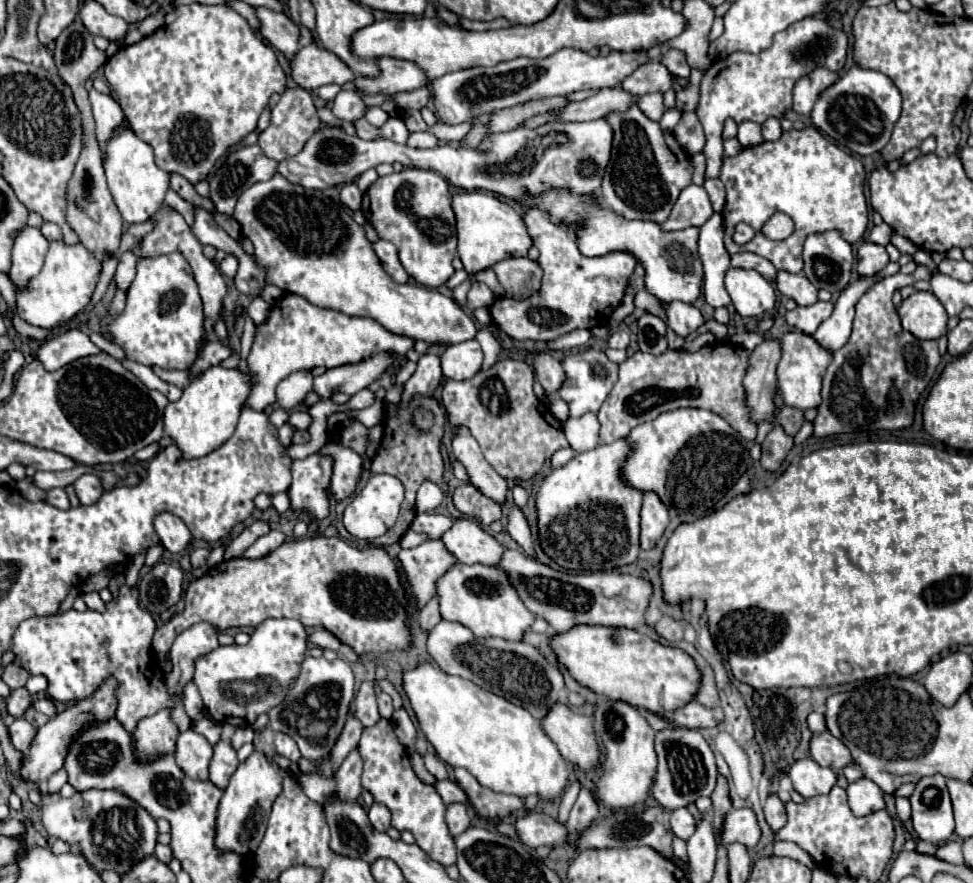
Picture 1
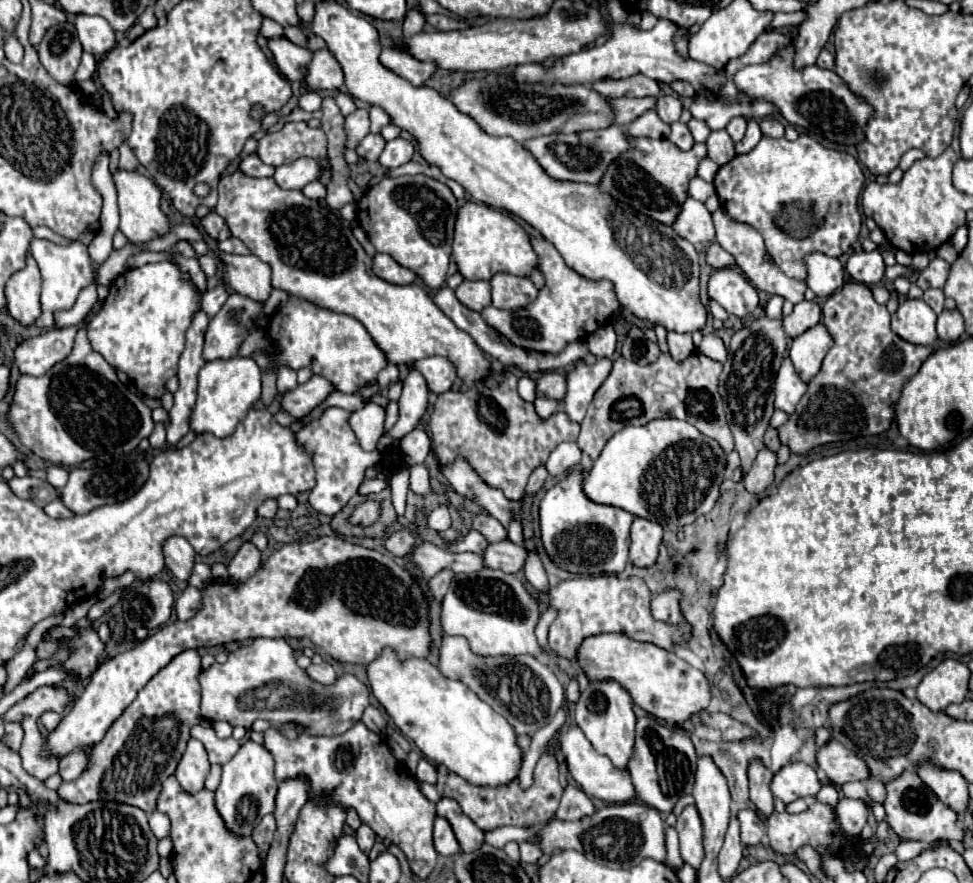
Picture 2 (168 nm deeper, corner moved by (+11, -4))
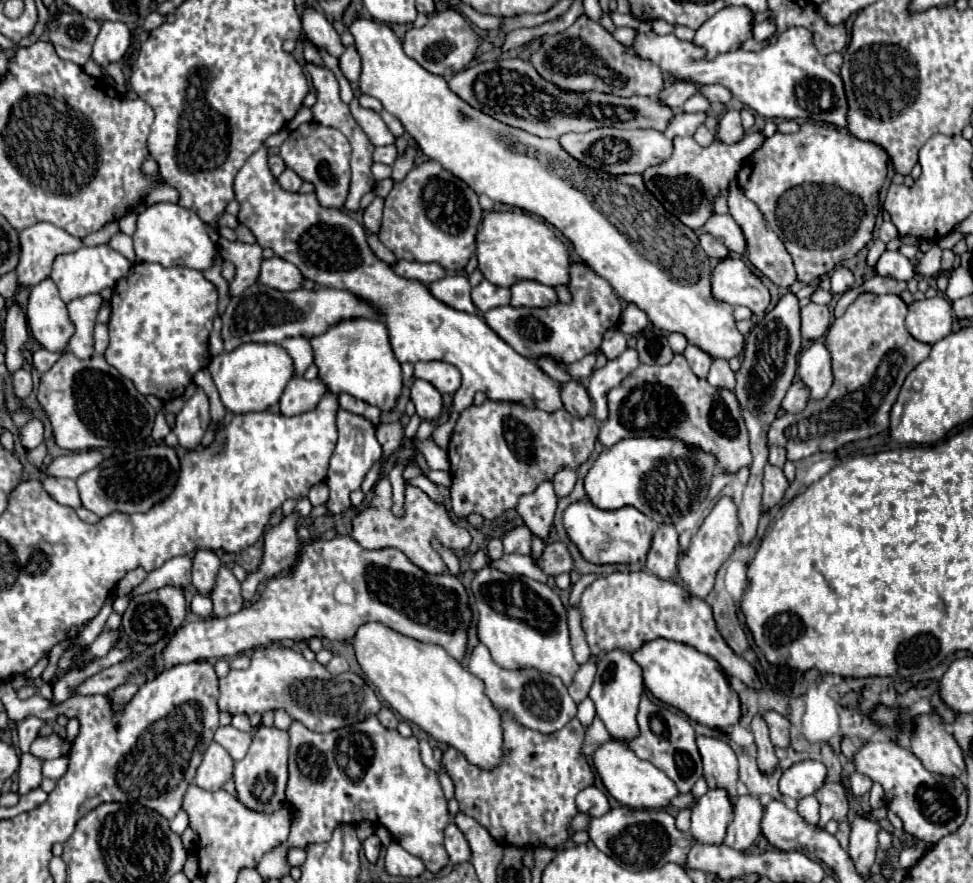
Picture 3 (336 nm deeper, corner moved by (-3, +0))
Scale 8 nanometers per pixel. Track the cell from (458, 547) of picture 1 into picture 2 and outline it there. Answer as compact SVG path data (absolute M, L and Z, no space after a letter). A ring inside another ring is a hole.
M500 541L488 545L484 551L484 563L490 569L500 569L504 573L518 573L524 567L524 561L528 557L528 549L522 545L514 545L512 541Z

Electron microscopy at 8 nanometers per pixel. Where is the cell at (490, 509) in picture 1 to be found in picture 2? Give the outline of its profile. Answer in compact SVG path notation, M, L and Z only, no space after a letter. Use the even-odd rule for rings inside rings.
M478 515L474 517L474 529L480 531L488 543L498 543L498 541L504 541L508 539L508 533L506 529L502 527L502 523L490 515Z

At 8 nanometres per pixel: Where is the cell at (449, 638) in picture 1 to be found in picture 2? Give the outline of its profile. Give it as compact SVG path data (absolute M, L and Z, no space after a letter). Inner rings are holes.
M444 637L440 647L440 663L438 669L448 679L462 681L468 685L482 701L486 701L494 711L498 711L518 735L534 735L540 727L548 725L556 711L564 703L564 689L550 667L532 655L518 657L480 657L474 655L464 637ZM500 685L500 697L498 697Z

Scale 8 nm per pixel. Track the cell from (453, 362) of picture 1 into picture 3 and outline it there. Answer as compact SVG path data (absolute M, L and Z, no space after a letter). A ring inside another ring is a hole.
M420 361L414 365L414 377L432 383L440 393L456 393L460 389L460 371L446 361Z

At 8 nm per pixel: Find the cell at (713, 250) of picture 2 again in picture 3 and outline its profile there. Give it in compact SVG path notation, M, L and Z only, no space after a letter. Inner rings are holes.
M700 235L700 245L702 245L702 249L706 251L706 255L708 257L714 257L714 259L726 259L728 255L730 255L730 251L728 251L728 247L724 245L724 243L720 243L716 237L712 237L712 235Z

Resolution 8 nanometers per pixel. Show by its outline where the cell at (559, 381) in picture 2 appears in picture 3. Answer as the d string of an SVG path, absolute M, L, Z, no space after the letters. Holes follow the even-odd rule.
M568 381L560 385L560 395L562 395L562 403L564 409L576 417L584 417L590 413L590 399L588 399L588 391L580 381Z

